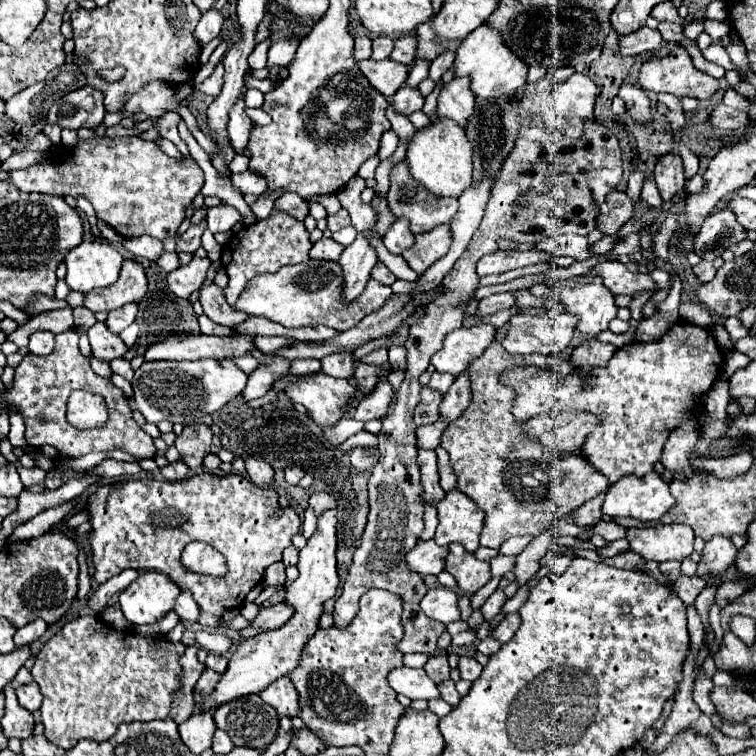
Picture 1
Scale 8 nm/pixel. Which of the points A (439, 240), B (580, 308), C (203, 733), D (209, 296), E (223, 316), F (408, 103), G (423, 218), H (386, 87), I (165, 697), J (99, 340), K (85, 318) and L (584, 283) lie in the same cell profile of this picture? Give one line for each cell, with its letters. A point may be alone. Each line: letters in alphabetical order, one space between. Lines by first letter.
A
B L
C
D E
F
G
H
I
J
K

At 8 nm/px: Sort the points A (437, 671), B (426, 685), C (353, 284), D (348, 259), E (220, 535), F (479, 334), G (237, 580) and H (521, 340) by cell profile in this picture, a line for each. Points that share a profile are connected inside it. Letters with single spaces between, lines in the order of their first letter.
A
B
C D
E G
F
H

